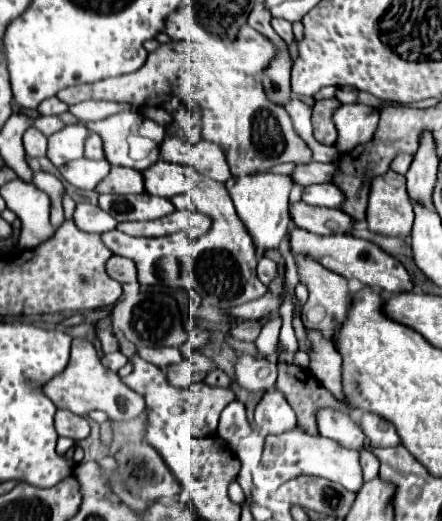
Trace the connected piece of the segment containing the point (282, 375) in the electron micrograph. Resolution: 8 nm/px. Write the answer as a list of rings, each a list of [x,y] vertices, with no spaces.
[[[278,363],[276,387],[284,391],[286,401],[294,409],[300,427],[306,429],[310,435],[318,435],[316,411],[320,407],[334,407],[350,413],[322,383],[318,383],[318,379],[308,369],[302,369],[298,365]]]

